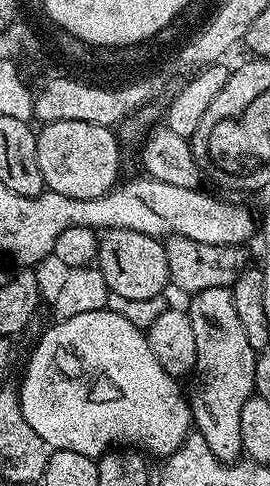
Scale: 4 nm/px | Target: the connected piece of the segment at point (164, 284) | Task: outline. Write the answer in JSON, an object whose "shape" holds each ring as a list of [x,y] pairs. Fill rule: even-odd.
{"shape":[[[108,230],[97,242],[95,265],[100,269],[103,279],[107,279],[110,294],[114,298],[122,297],[125,301],[149,301],[171,285],[164,244],[158,238],[139,231]]]}

